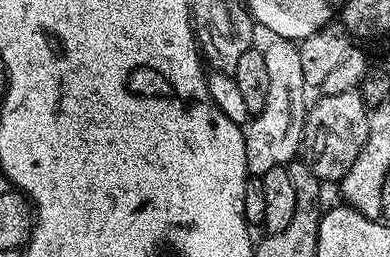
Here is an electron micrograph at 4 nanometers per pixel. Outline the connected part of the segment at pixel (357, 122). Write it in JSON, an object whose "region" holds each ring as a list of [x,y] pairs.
{"region":[[[357,90],[342,91],[342,95],[320,95],[317,101],[307,106],[304,114],[304,140],[302,160],[314,171],[321,182],[338,183],[350,171],[358,151],[366,143],[370,106]]]}

